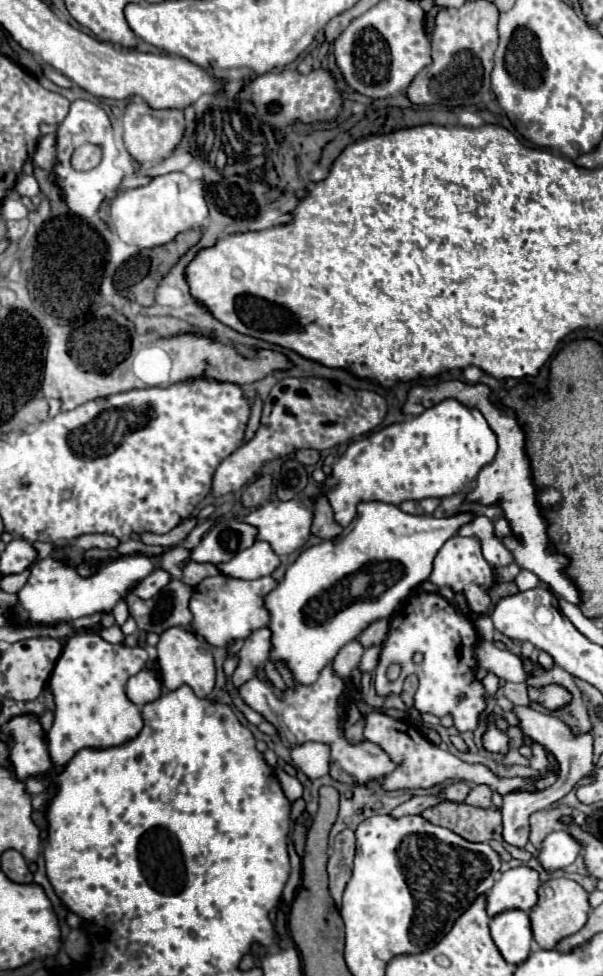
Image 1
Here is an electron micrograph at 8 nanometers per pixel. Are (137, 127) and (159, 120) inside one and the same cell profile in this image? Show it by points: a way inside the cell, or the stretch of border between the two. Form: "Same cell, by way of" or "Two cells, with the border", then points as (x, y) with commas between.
Same cell, by way of (148, 125)

